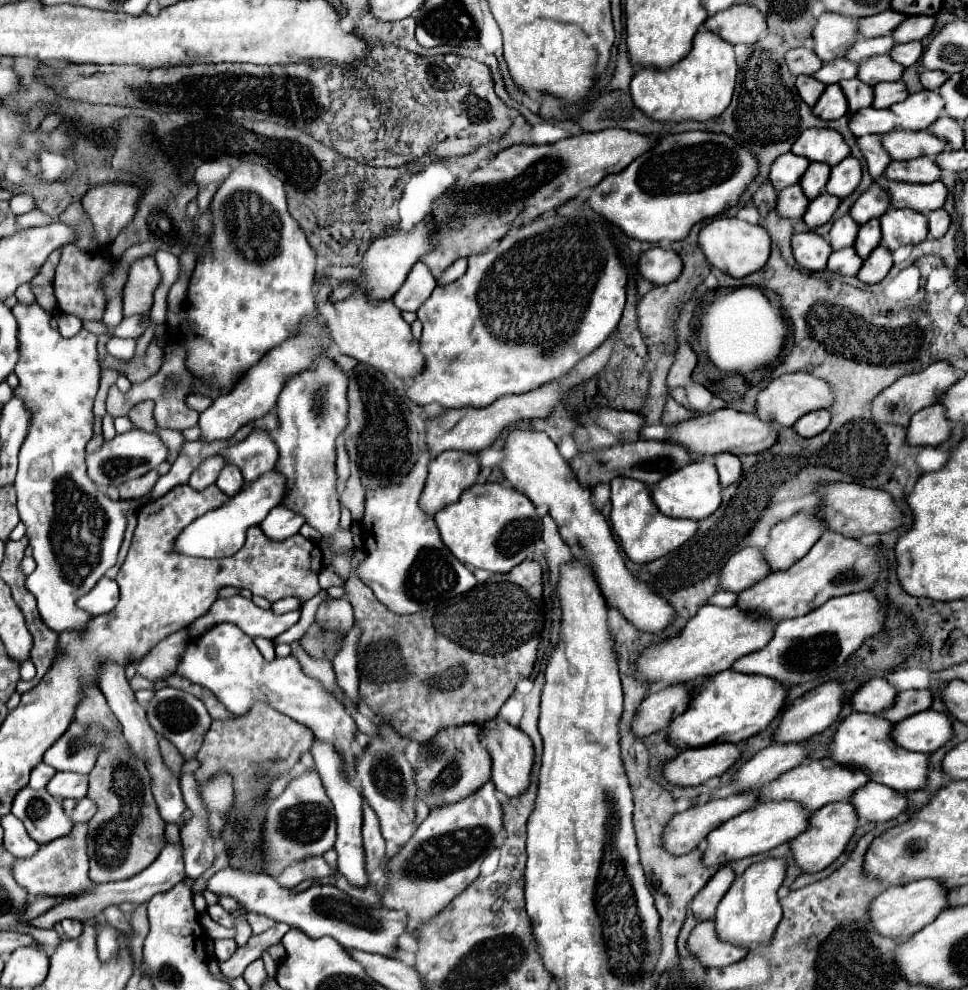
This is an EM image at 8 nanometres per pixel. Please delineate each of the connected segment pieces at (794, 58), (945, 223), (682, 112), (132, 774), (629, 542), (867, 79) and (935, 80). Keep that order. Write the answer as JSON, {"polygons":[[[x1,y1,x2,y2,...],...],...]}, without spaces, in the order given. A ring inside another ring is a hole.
{"polygons":[[[807,47,789,49,785,53,785,63,789,65,789,71,795,77,797,75,813,75,823,65,823,61,819,61,819,57,811,49,807,49]],[[935,209,933,213,929,213,929,235,931,237,943,237,945,231,949,229,951,217,947,215,945,209]],[[701,29,695,35,691,53,667,71,647,67,637,69,631,81,631,97,635,107,653,121,709,121,719,117,729,107,735,79,737,63,733,45,721,41,715,33]],[[85,689,85,699,77,707,75,721,79,725,101,725,107,731,105,749,89,773,87,797,97,805,97,813,87,823,87,855,91,861,89,877,93,883,129,879,151,865,165,847,165,821,157,811,151,793,151,775,147,765,139,761,123,741,121,725,113,717,105,695,99,689]],[[617,477,611,483,611,527,617,535,621,549,633,563,649,563,667,553,679,549,687,539,691,539,697,531,697,521,689,519,669,519,665,517,651,499,651,491,645,483]],[[877,55,869,57,859,63,857,77,867,85,877,85,881,81,899,81,903,73,903,67,895,63,889,55]],[[923,71,921,73,921,85,923,85,923,89,939,89,945,81,947,81,947,73,943,73,943,71]]]}

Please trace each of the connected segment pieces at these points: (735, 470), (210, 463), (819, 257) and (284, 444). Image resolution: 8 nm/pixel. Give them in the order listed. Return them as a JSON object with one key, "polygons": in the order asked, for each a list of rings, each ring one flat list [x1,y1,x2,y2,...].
{"polygons":[[[719,453,713,459,715,459,715,467,717,467,719,481,721,481,723,487,727,487,735,479,739,479,739,475,741,475,741,461,739,461,739,457,735,457,731,453]],[[215,455,215,457,209,457,205,459,191,475,189,479,189,487,193,487,195,491,201,491,205,487,209,487,211,483,217,481,217,475,219,471,223,469,223,465,227,465,227,461,221,457,221,455]],[[815,231,793,235,793,257,807,271,823,271,831,251,829,243]],[[333,351,317,357,315,367,291,375,277,401,279,429,275,443,279,447,279,461,275,469,287,479,285,497,281,505,301,513,305,521,315,527,323,537,331,539,331,549,325,551,323,559,329,565,331,557,339,549,347,549,353,555,353,537,349,531,341,531,339,517,341,505,337,495,337,473,335,473,335,441,347,425,347,385,349,375,333,361]]]}

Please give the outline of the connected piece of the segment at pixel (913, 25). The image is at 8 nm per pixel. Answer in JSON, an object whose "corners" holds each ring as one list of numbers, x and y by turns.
{"corners":[[917,15,917,17,905,17,905,21,891,33,895,43,909,43,909,41,921,41,925,39,935,25,935,17,929,15]]}

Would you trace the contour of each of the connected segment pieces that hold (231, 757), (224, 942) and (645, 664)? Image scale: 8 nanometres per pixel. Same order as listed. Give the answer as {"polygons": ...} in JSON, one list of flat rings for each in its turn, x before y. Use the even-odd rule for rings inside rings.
{"polygons":[[[255,703,251,711,237,719,213,721,211,729,205,733,205,745,195,753,195,759,201,761,201,769,195,771,195,779,205,783,219,771,231,771,235,787,235,807,227,817,227,827,223,829,223,841,231,849,231,867,247,871,263,871,263,855,259,849,261,827,267,805,259,799,265,797,271,779,289,771,301,757,303,751,309,751,313,743,313,731,305,725,293,721,291,717,275,711,267,703]],[[217,939,215,941,215,959,227,961,237,951,237,943,233,939]],[[705,605,693,619,687,621,677,637,663,639,641,651,635,661,639,675,637,681,675,685,711,677,719,671,729,669,739,657,763,649,765,643,773,637,773,627,775,623,771,619,743,613,739,607]]]}

